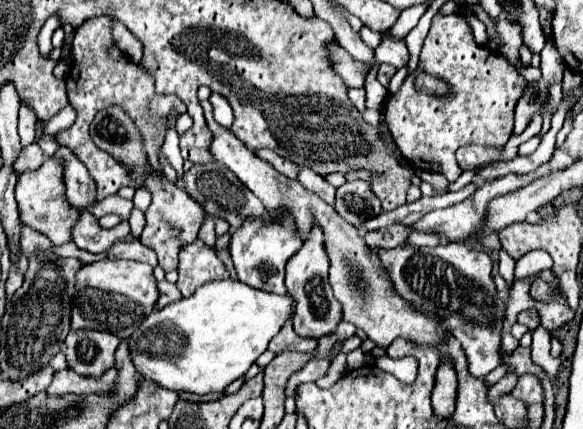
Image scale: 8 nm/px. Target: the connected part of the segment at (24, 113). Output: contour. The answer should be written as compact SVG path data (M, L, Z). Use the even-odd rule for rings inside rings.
M29 107L19 109L19 137L21 137L21 147L27 147L33 143L35 139L35 125L37 119L35 115L31 115Z

